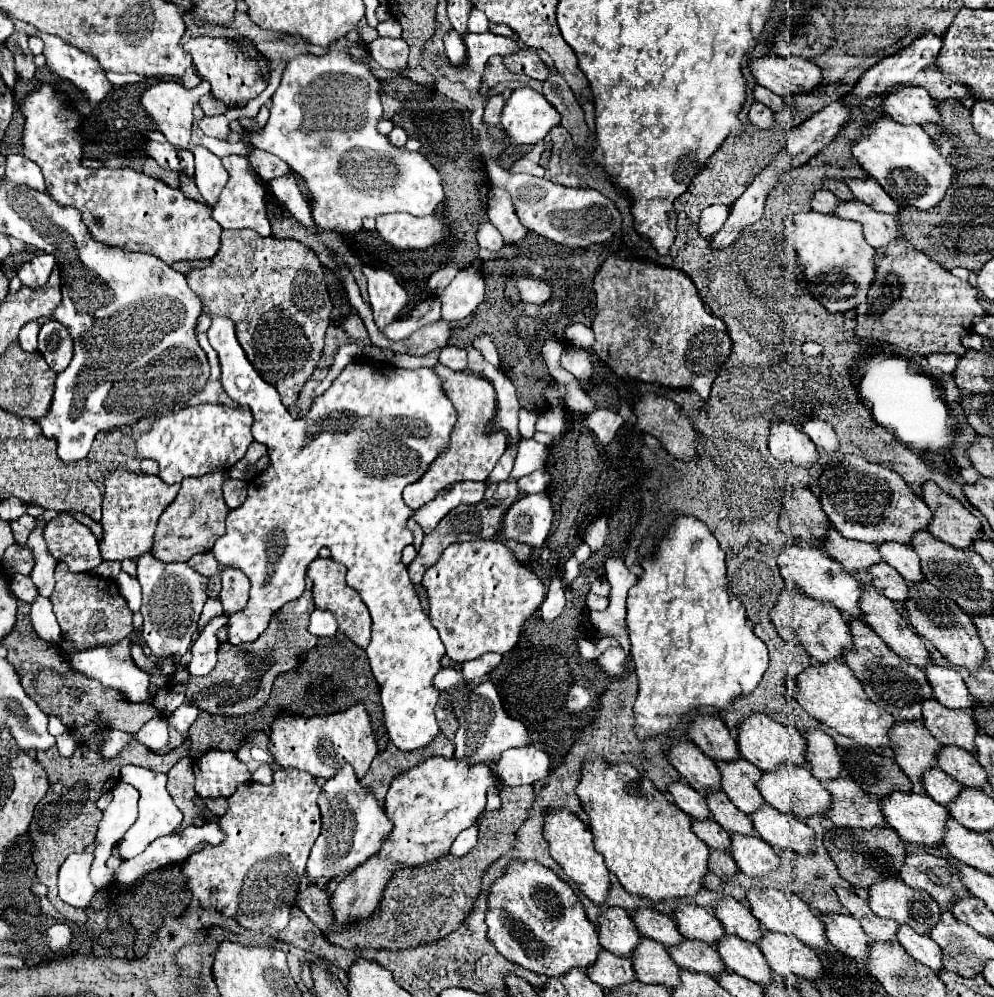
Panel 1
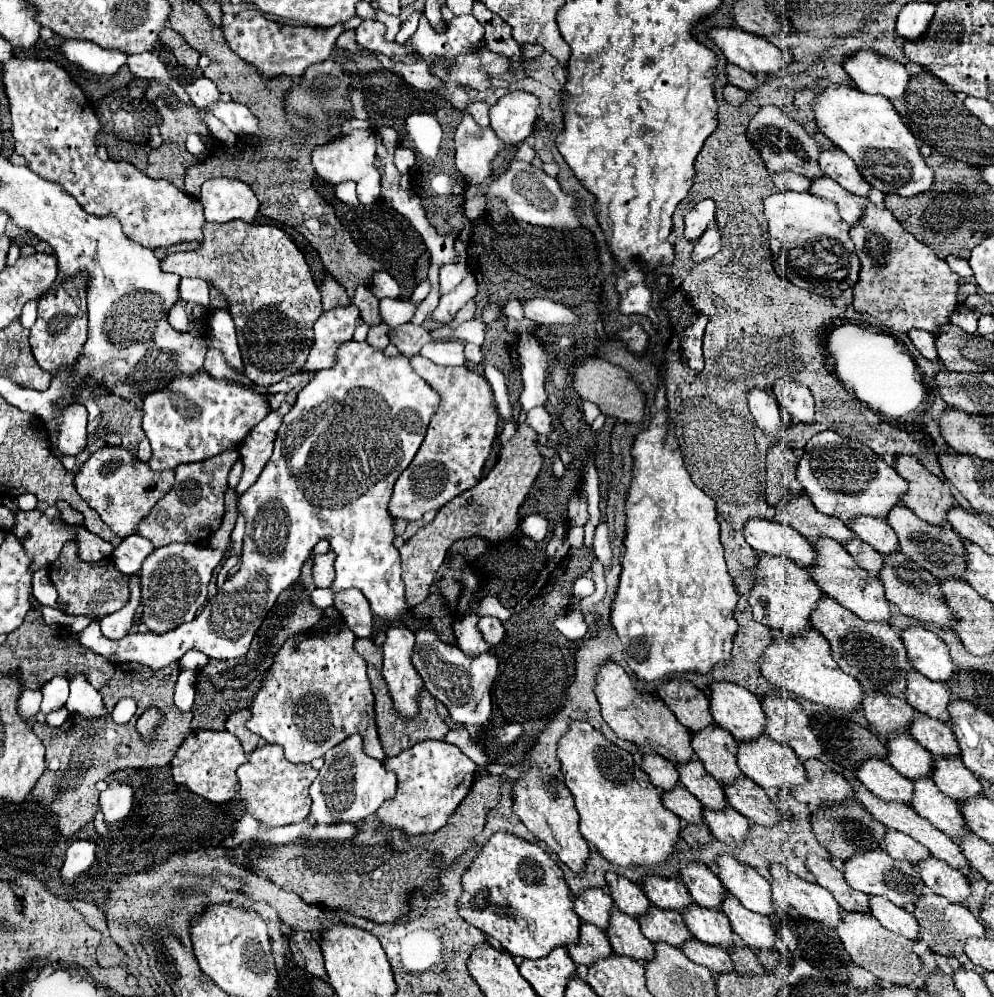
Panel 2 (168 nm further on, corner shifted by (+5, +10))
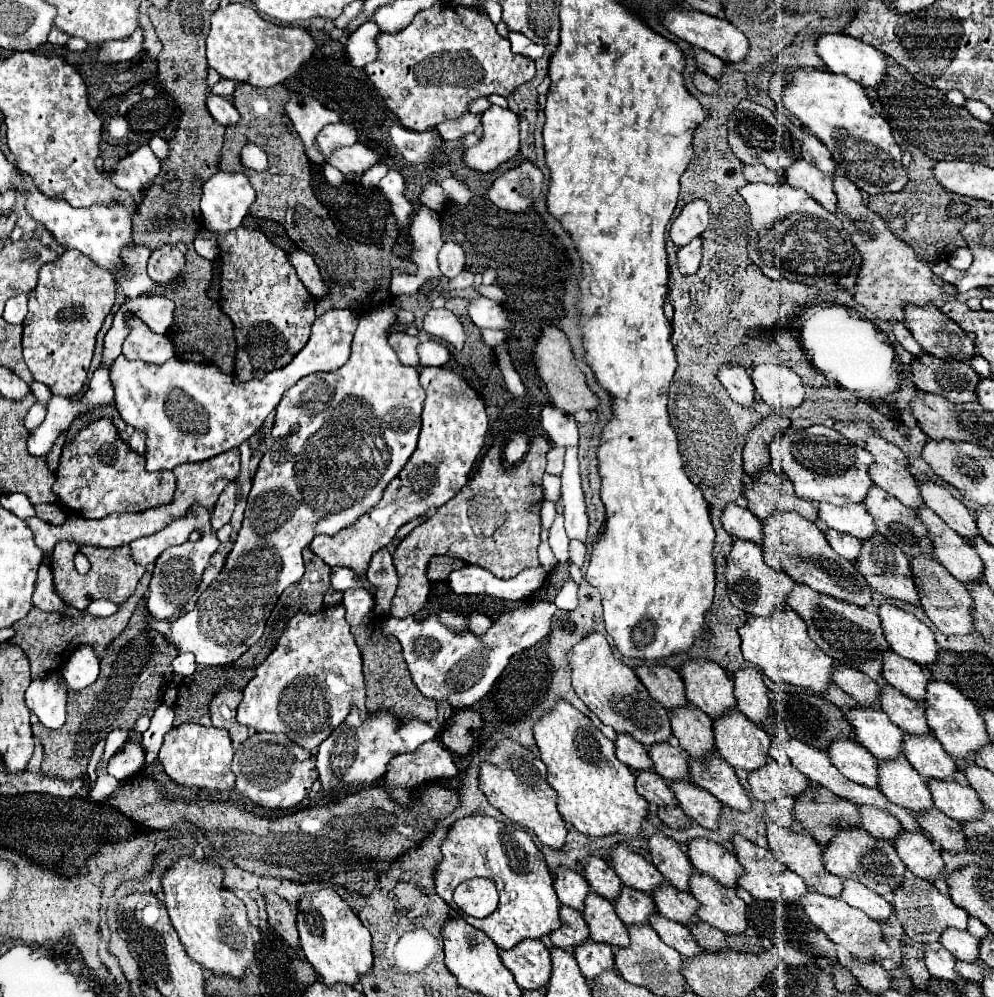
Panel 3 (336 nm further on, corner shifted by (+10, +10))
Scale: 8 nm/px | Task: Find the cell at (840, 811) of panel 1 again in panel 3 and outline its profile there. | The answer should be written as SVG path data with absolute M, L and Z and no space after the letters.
M772 757L762 769L748 773L750 791L758 801L774 801L780 797L796 797L812 783L792 765L780 765Z

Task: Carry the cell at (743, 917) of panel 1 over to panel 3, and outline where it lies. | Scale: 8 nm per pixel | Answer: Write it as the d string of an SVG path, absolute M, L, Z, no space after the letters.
M656 833L648 839L648 851L654 867L666 877L666 881L680 891L688 891L688 879L694 873L694 867L680 845L670 837Z

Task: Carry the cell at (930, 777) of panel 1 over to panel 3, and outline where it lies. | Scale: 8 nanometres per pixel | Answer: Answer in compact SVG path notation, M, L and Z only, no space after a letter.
M852 707L844 717L854 727L856 741L862 743L876 759L896 759L902 755L904 733L880 707Z

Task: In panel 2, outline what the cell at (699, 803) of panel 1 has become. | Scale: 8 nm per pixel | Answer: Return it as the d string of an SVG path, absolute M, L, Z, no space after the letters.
M655 753L643 755L641 769L651 777L651 783L661 791L669 791L669 789L675 789L677 785L681 785L677 765L667 761L661 755L655 755Z

